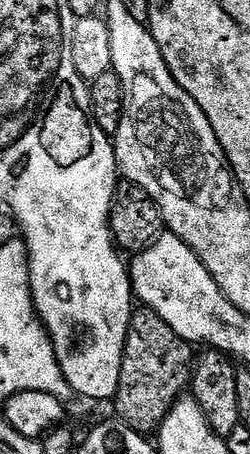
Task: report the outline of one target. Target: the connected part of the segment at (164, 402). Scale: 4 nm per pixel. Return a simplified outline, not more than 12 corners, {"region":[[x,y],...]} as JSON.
{"region":[[132,313],[118,421],[151,436],[184,397],[192,343]]}

